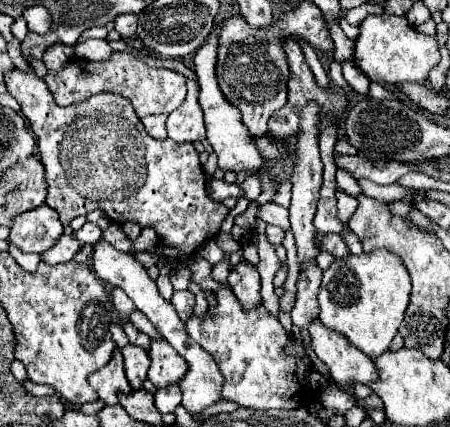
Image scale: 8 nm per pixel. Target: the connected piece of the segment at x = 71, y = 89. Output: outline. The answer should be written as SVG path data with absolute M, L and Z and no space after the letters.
M114 52L108 62L86 62L80 58L72 58L62 72L58 74L48 72L46 84L60 106L84 102L86 98L100 92L120 94L132 102L138 118L144 118L150 114L162 114L162 112L170 114L186 98L186 78L182 74L166 68L150 68L124 52Z

